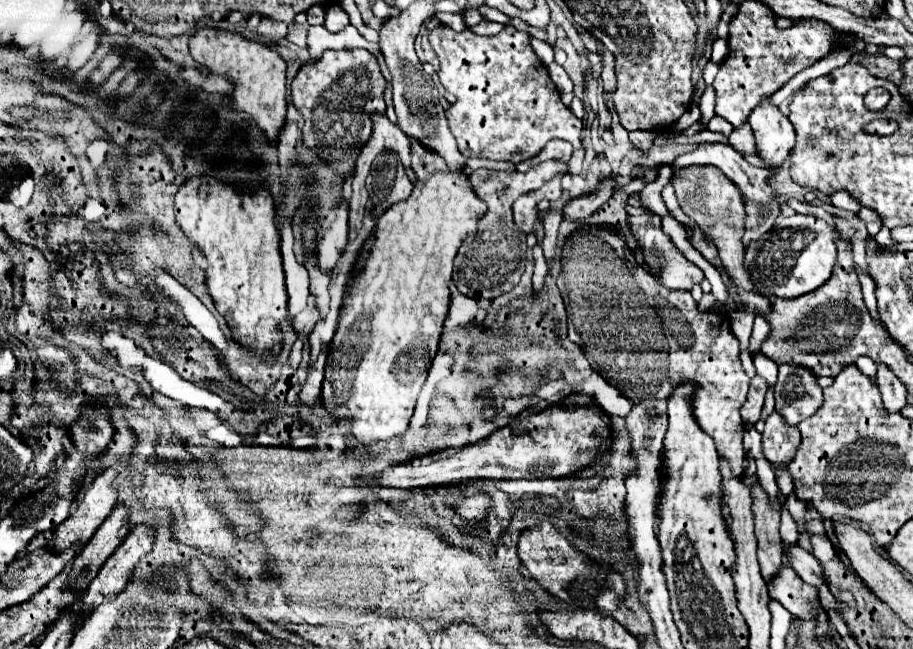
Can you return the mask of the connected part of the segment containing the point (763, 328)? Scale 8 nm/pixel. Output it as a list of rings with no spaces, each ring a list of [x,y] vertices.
[[[757,316],[755,318],[755,326],[753,326],[752,334],[750,337],[750,350],[749,354],[753,356],[755,352],[759,352],[760,345],[769,336],[769,324],[763,316]]]

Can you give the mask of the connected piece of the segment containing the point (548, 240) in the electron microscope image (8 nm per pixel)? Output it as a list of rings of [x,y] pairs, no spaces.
[[[547,212],[543,218],[545,224],[545,238],[543,238],[543,252],[547,258],[547,264],[551,266],[551,260],[555,256],[555,244],[557,244],[557,228],[561,222],[561,214],[559,212]]]

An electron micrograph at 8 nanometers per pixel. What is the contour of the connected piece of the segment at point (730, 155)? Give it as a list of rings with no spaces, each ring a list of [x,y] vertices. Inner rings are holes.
[[[701,142],[693,152],[683,154],[675,160],[678,167],[684,167],[690,164],[713,164],[717,166],[729,180],[733,180],[741,192],[745,194],[745,210],[747,210],[747,220],[745,220],[745,236],[743,236],[743,244],[751,244],[755,240],[759,240],[763,234],[767,234],[779,214],[779,206],[775,202],[775,194],[771,188],[767,188],[767,178],[771,174],[771,170],[765,168],[757,168],[751,166],[749,162],[745,162],[745,158],[741,154],[737,154],[729,144],[725,142]]]

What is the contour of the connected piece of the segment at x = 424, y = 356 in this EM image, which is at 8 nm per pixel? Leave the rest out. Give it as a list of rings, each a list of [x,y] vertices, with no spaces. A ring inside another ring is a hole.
[[[411,142],[411,166],[413,172],[417,174],[417,182],[413,184],[413,192],[407,200],[401,200],[397,204],[393,204],[391,208],[385,210],[385,214],[381,214],[379,222],[377,222],[377,238],[369,250],[369,256],[361,268],[361,272],[357,272],[349,284],[347,284],[347,294],[343,298],[343,306],[341,306],[341,316],[339,316],[339,324],[337,324],[337,332],[333,336],[331,348],[329,348],[329,358],[325,364],[325,378],[323,378],[323,404],[325,408],[337,418],[337,420],[345,420],[351,418],[349,422],[349,432],[365,446],[373,446],[373,442],[379,440],[389,440],[393,436],[401,436],[413,416],[413,408],[417,402],[417,396],[427,380],[431,362],[437,354],[439,348],[439,336],[443,330],[443,322],[447,318],[449,312],[449,302],[451,302],[451,278],[453,278],[453,258],[457,256],[459,246],[463,244],[463,238],[469,236],[471,232],[475,232],[477,222],[481,216],[485,216],[483,212],[487,210],[485,202],[481,202],[481,198],[477,198],[475,190],[469,186],[469,178],[463,170],[451,172],[449,166],[445,166],[445,160],[439,154],[433,154],[431,150],[425,150],[425,146],[421,146],[421,142]]]

